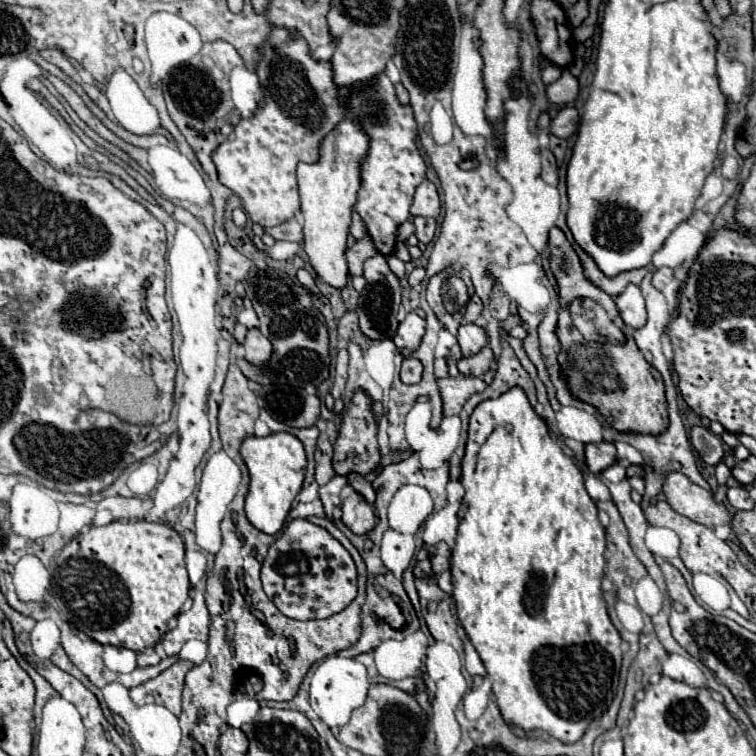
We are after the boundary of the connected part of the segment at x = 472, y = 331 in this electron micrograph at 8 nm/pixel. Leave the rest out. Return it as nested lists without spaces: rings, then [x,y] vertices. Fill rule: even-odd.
[[[463,322],[459,326],[459,332],[457,332],[457,342],[461,346],[461,352],[465,358],[477,354],[481,348],[487,346],[487,334],[481,326],[477,324],[469,324],[469,322]]]

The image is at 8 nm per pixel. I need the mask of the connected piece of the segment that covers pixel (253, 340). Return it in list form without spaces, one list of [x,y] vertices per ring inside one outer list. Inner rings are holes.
[[[251,328],[247,332],[243,348],[245,348],[245,360],[255,366],[265,364],[271,356],[271,342],[257,328]]]

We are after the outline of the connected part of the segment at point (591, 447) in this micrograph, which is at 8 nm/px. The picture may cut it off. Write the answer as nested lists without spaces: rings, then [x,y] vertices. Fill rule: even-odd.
[[[599,442],[599,444],[587,444],[585,446],[585,458],[587,466],[593,474],[601,474],[601,470],[609,468],[617,462],[617,450],[611,442]]]

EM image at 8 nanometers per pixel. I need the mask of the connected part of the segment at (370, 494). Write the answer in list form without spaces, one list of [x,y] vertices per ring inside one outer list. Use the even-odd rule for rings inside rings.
[[[347,474],[347,480],[349,480],[349,486],[351,486],[355,492],[359,492],[369,504],[375,502],[375,490],[373,490],[373,486],[365,480],[363,474]]]

